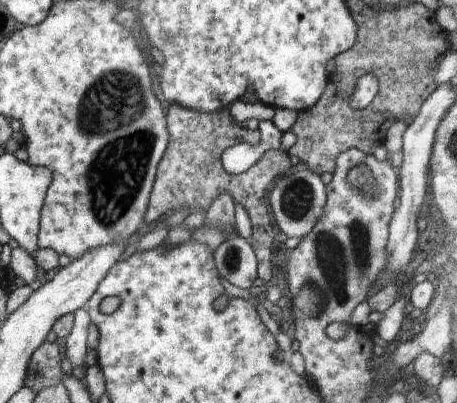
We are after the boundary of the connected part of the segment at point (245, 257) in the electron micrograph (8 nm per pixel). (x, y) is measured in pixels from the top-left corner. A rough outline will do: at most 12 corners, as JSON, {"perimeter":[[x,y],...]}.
{"perimeter":[[238,235],[217,247],[222,279],[250,289],[258,262],[249,240]]}

